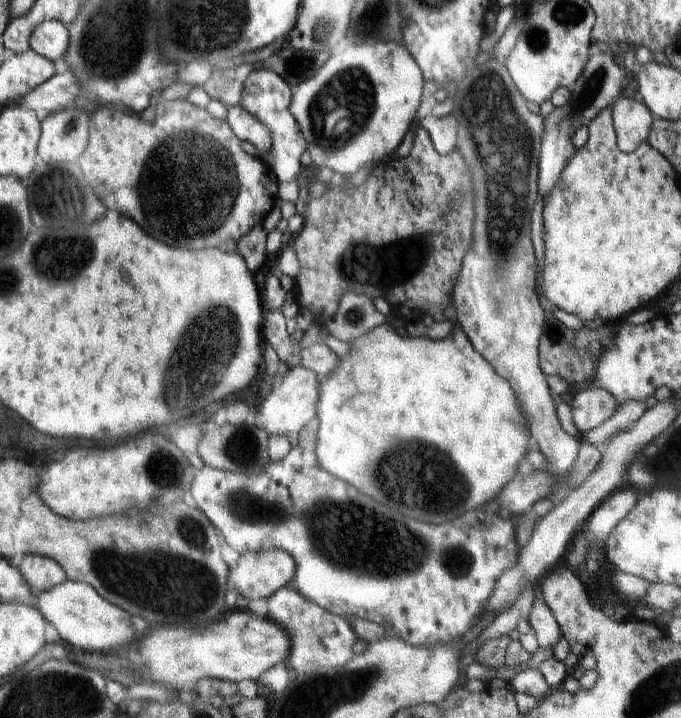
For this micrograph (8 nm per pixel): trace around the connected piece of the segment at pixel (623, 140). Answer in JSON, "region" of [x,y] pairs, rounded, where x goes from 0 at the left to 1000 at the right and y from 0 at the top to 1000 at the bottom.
{"region":[[[910,135],[897,148],[897,167],[909,208],[927,213],[943,199],[952,198],[959,164],[943,142],[931,136]]]}

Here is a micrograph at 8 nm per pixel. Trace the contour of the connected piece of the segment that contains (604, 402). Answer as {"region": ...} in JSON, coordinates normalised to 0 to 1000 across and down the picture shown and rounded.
{"region":[[[868,538],[853,540],[840,557],[840,586],[852,606],[871,599],[897,582],[907,571],[909,561],[885,542]]]}

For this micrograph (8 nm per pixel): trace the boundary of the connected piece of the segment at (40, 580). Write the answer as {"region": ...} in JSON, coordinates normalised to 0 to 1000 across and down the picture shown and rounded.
{"region":[[[38,772],[26,776],[23,790],[50,823],[73,822],[98,806],[91,790],[69,774]]]}

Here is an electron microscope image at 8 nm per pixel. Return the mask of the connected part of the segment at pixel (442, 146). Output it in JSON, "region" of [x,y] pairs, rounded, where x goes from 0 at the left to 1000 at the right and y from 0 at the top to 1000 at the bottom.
{"region":[[[664,159],[649,163],[628,160],[617,167],[615,175],[630,185],[642,214],[655,216],[671,206],[671,169]]]}

